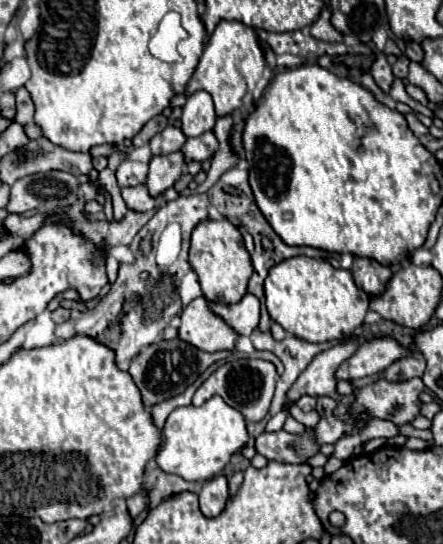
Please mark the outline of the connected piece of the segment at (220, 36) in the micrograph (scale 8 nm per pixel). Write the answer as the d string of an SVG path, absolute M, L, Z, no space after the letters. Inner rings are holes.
M221 21L205 45L203 57L185 87L185 95L189 97L191 93L203 89L213 97L217 117L233 115L235 111L253 107L253 91L261 79L263 69L265 55L257 45L257 33L241 21Z

